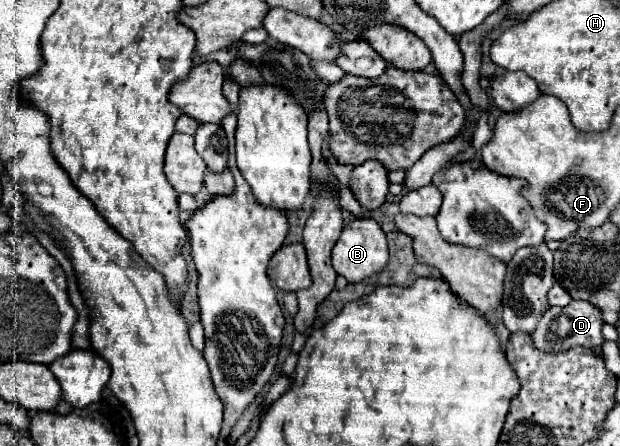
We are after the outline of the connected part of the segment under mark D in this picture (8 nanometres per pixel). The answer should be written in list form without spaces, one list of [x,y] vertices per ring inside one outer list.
[[[572,300],[564,308],[548,308],[544,312],[544,318],[540,320],[536,332],[532,332],[532,340],[536,340],[536,348],[544,348],[546,352],[558,352],[558,350],[568,350],[574,346],[584,346],[584,348],[596,348],[602,346],[604,336],[602,336],[602,312],[594,304],[588,304],[586,300]]]

